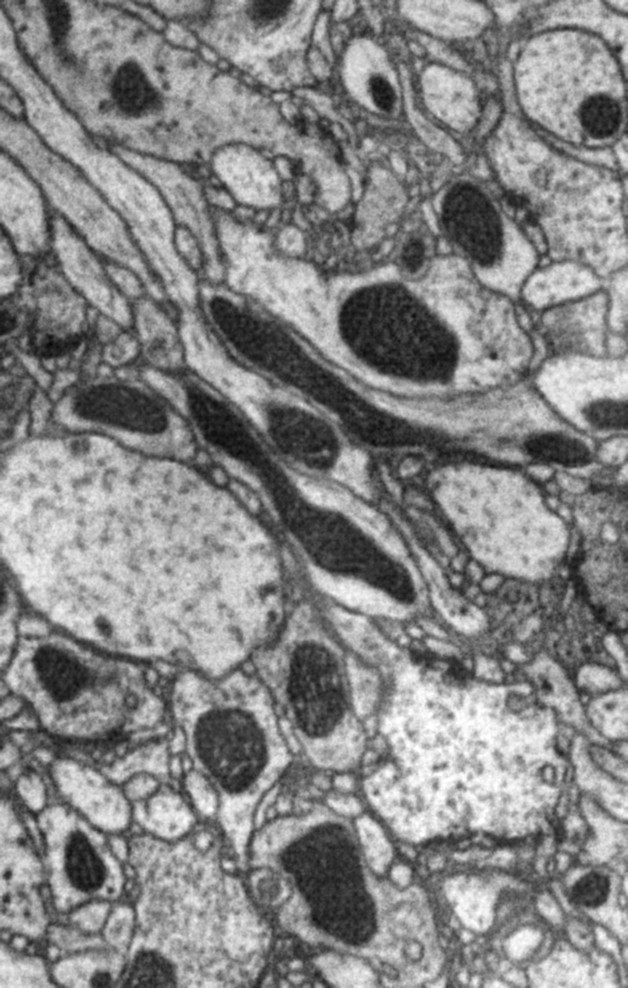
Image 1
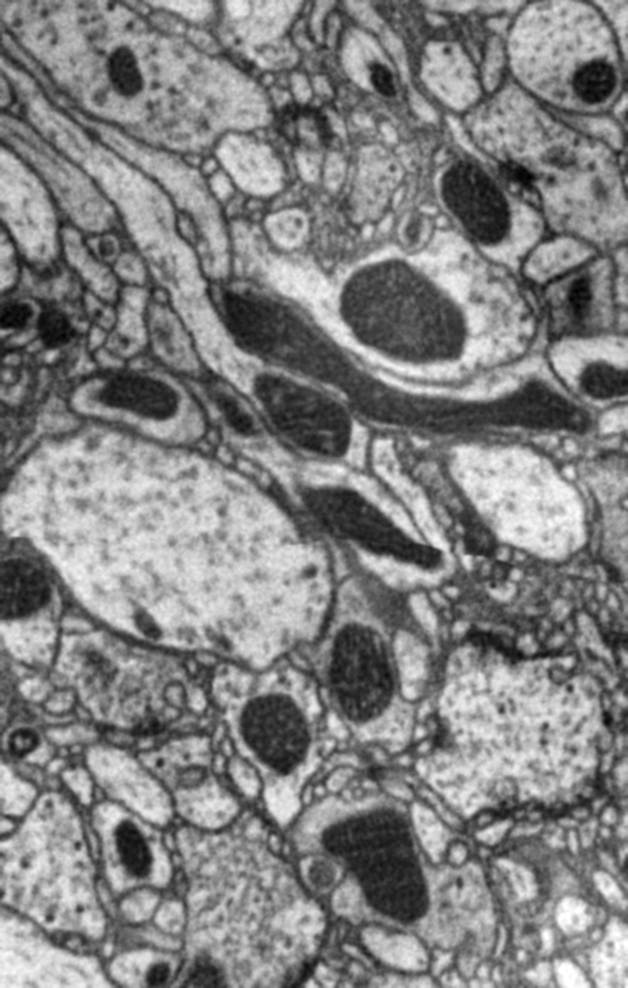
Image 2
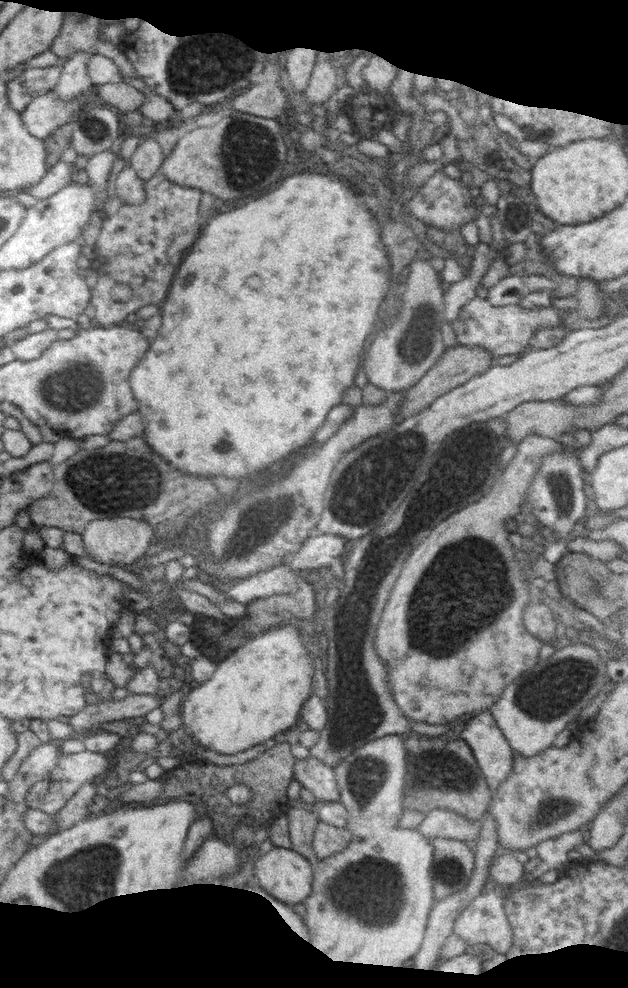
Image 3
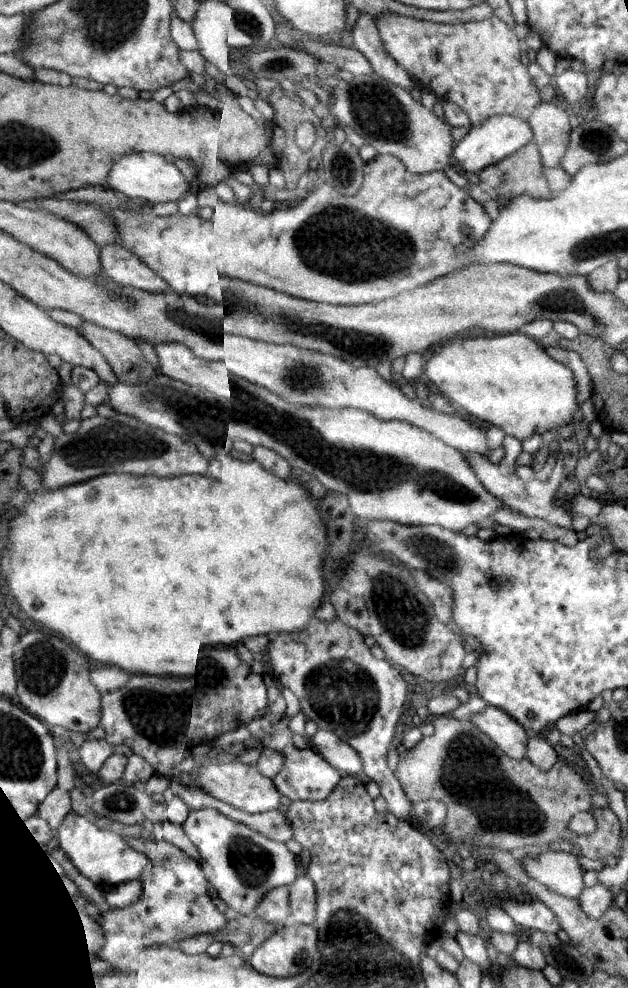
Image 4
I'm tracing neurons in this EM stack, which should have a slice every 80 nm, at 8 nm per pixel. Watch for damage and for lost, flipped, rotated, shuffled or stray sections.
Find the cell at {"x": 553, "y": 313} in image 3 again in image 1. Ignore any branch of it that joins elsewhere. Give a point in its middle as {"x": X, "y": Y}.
{"x": 125, "y": 350}

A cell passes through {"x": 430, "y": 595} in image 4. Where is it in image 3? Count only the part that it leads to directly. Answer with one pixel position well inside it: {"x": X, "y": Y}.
{"x": 117, "y": 541}

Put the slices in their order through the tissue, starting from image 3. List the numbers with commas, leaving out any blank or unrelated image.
3, 2, 1, 4

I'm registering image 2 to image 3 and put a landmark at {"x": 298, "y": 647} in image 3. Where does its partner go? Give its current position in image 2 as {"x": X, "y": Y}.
{"x": 478, "y": 468}

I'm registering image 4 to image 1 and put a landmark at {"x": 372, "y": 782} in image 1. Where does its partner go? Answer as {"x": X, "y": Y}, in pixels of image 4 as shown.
{"x": 488, "y": 679}

